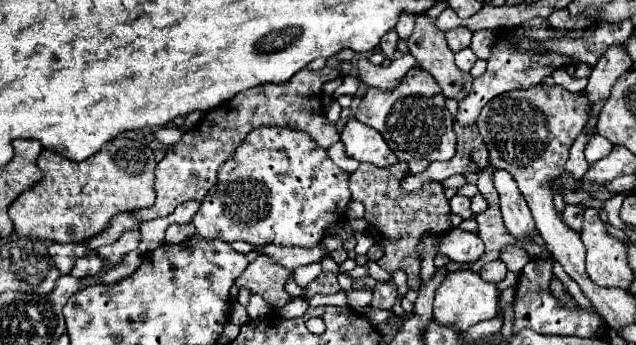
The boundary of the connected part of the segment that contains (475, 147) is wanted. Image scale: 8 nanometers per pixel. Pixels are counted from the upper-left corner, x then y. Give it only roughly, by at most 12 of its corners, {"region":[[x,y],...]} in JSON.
{"region":[[453,124],[457,154],[449,162],[433,162],[405,180],[405,190],[421,182],[437,182],[479,172],[489,164],[487,144],[475,124]]}

